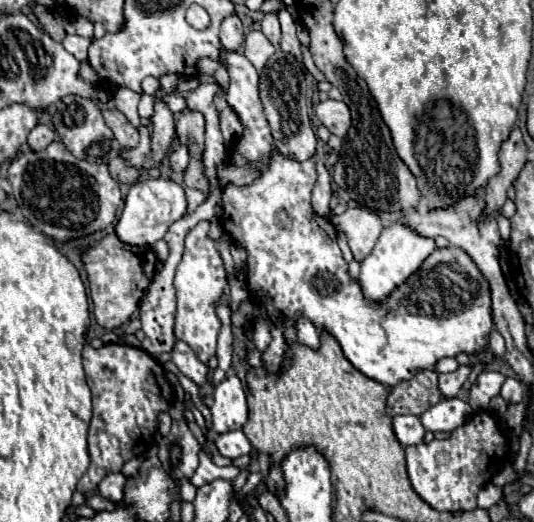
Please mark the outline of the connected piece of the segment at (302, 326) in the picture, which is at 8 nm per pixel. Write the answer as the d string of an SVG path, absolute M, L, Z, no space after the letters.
M301 317L301 319L297 321L297 339L299 339L303 345L311 347L311 349L317 349L317 347L319 347L317 329L315 329L315 325L313 325L311 321L305 321L305 317Z

